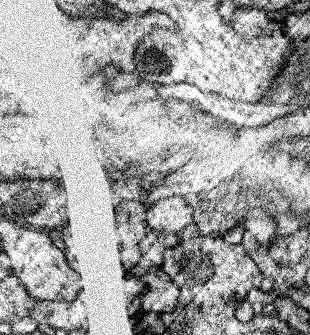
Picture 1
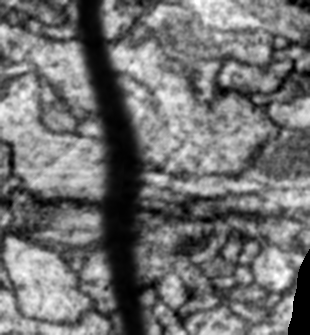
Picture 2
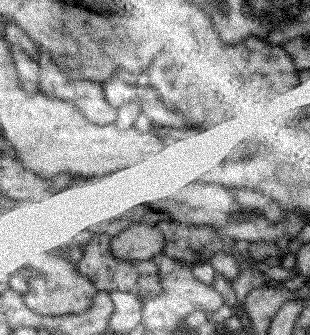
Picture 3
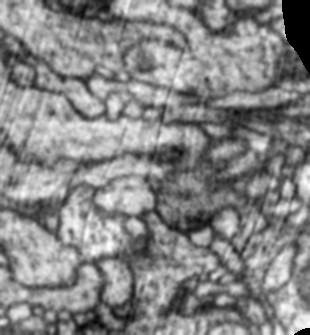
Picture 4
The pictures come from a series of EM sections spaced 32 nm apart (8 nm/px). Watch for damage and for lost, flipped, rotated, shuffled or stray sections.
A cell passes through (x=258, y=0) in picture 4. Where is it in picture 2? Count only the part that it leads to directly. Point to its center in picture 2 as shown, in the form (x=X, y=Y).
(x=247, y=79)

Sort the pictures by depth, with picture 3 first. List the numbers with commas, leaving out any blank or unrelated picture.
3, 4, 2, 1

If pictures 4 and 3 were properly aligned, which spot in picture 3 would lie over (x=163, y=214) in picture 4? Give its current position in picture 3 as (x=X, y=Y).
(x=169, y=252)

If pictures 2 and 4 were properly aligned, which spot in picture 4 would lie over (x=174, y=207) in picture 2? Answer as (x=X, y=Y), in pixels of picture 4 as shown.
(x=207, y=125)

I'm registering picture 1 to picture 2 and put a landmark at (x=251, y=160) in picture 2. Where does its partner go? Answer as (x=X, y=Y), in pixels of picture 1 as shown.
(x=287, y=80)

